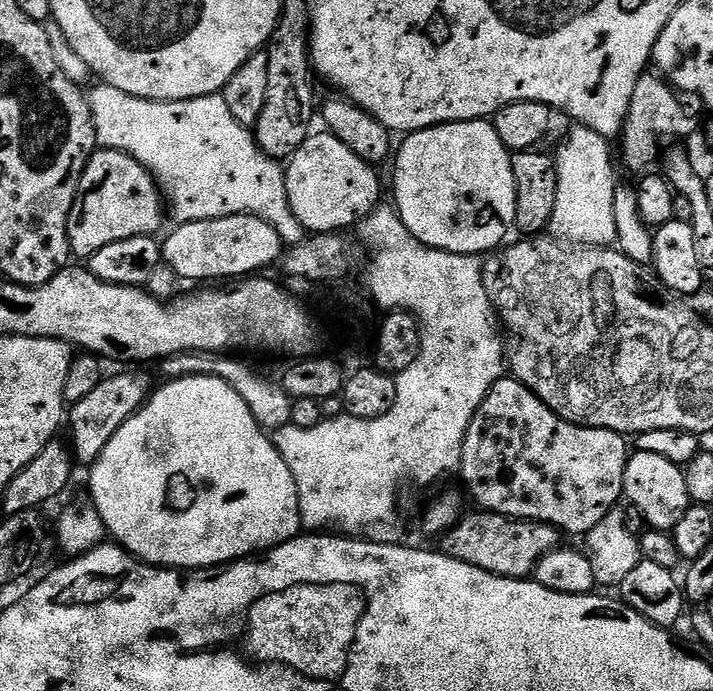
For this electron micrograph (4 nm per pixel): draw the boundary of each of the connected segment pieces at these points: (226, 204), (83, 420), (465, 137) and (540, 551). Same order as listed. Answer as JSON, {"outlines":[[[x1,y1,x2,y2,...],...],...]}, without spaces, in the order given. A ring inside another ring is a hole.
{"outlines":[[[103,82,97,85,93,92,87,93,97,145,101,149,113,148,115,152,133,156,156,179,162,199,170,209,171,219,173,216,177,225,227,216,257,216,278,230,285,245,291,246,304,239,306,230,298,218,294,218,294,210,290,210,285,169,281,161,270,158,262,151,253,129,240,124,238,118,230,114,230,106,226,106,223,95,189,100,147,100]],[[120,372,117,376,105,375,86,398,71,405,66,412,66,432,72,435,70,451,77,465,91,466,102,454,106,442,114,438,114,434,152,395,154,383,144,372]],[[488,120,439,124,409,132,401,140,404,141,401,144,399,141,394,152,396,169,392,172,392,192,396,195,394,207,406,230,410,230,410,234,427,248,459,256,479,257,480,252,491,253,499,249,509,239,508,231,511,233,516,226,516,187,512,152,499,138,494,124]],[[475,510,457,520,454,527,443,533,438,540,439,551,445,556,466,562,470,566,478,566,495,576,505,576,511,580,523,580,531,577,536,570,536,563,550,550,558,546,557,529,549,524,539,524,537,520,511,520,508,516,499,516,497,512]]]}

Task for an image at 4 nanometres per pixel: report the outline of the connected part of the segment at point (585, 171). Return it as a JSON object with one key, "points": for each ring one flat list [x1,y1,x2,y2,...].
{"points":[[583,126,573,129,565,138,560,153,554,156,558,170,558,199,554,201,551,235,574,244,615,245,614,194,618,181,612,169,612,156,608,153,609,141]]}

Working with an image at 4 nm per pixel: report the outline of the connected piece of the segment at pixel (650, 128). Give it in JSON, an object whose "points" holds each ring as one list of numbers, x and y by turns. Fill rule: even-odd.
{"points":[[645,70,638,78,638,86,634,86,634,98,630,98,630,108,626,114,624,129,618,137,620,152,624,155,624,164,630,171,640,174,651,169,648,167,655,160,657,163,662,147,660,148,660,140,656,136,692,136,695,134,696,120,688,116,679,98,681,99,677,89,655,71]]}

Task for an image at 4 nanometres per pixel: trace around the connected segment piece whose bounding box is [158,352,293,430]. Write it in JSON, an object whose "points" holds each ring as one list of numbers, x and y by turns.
{"points":[[181,352,178,356,169,356,159,361,158,368,164,378,213,376,226,382,236,391,238,398,242,398,242,402,250,406,250,414,254,414,256,421,265,430,275,430,291,424,293,399,286,394,286,390,279,383,271,384,266,377,259,376,242,361,231,360,230,357,231,355,218,352]]}

